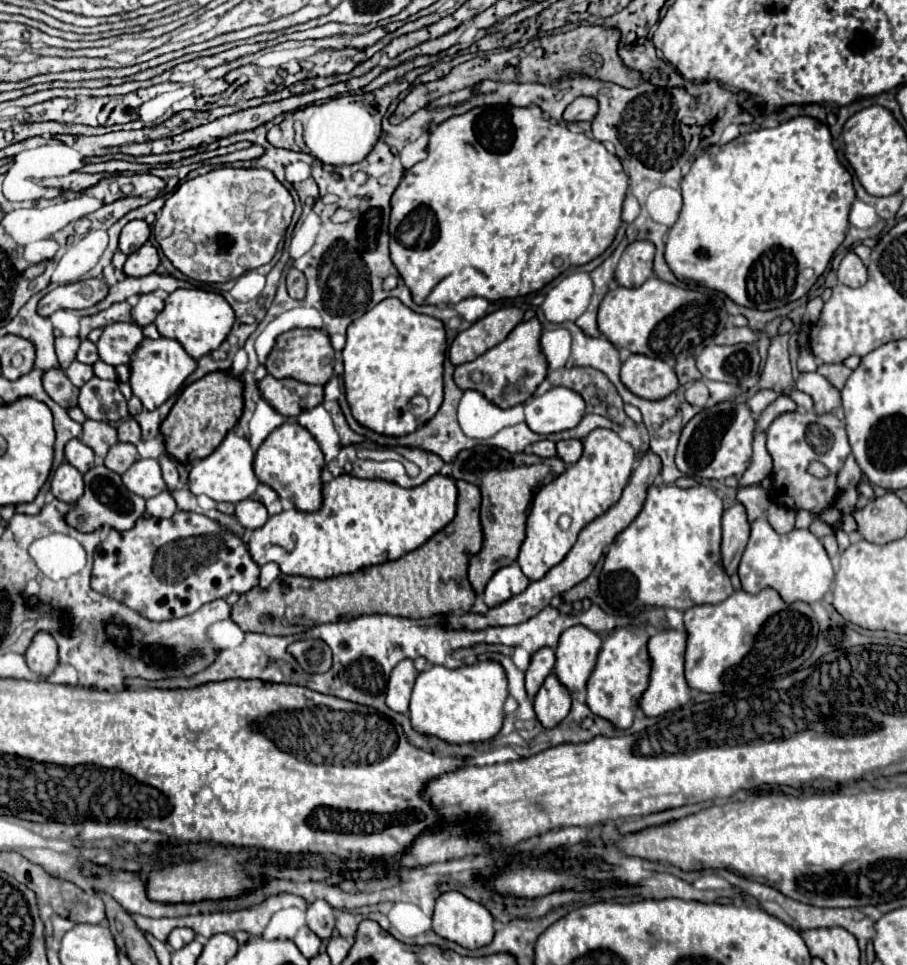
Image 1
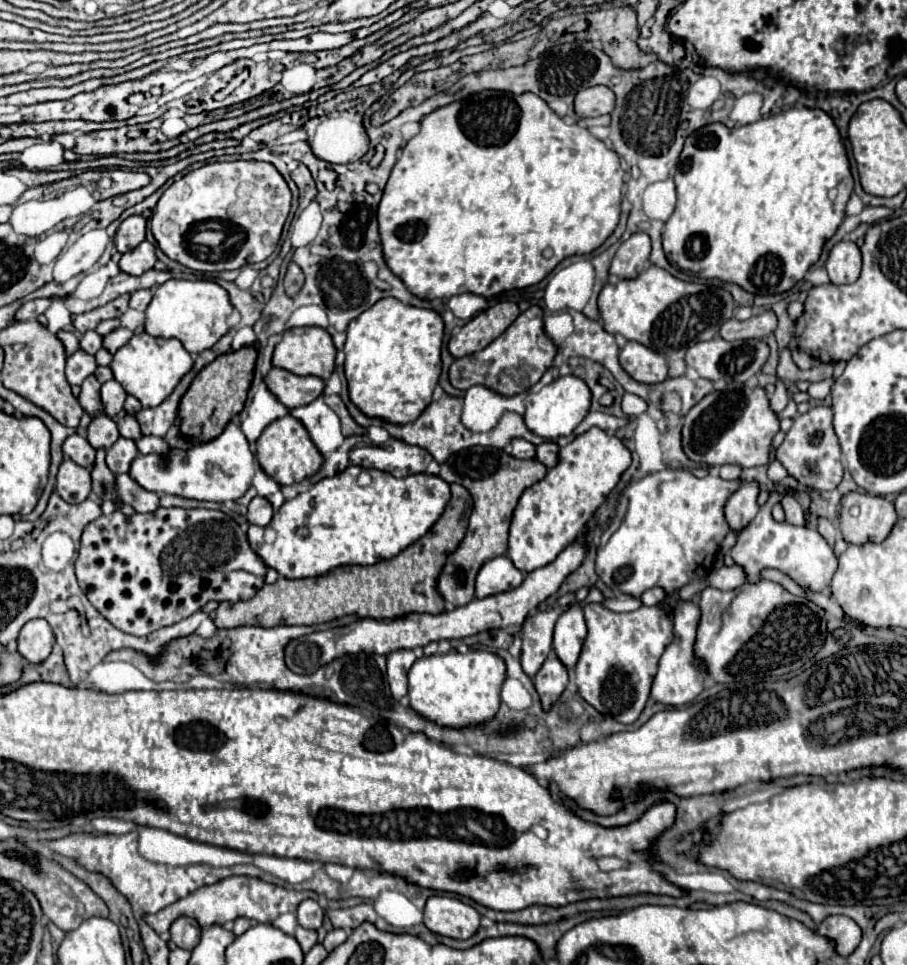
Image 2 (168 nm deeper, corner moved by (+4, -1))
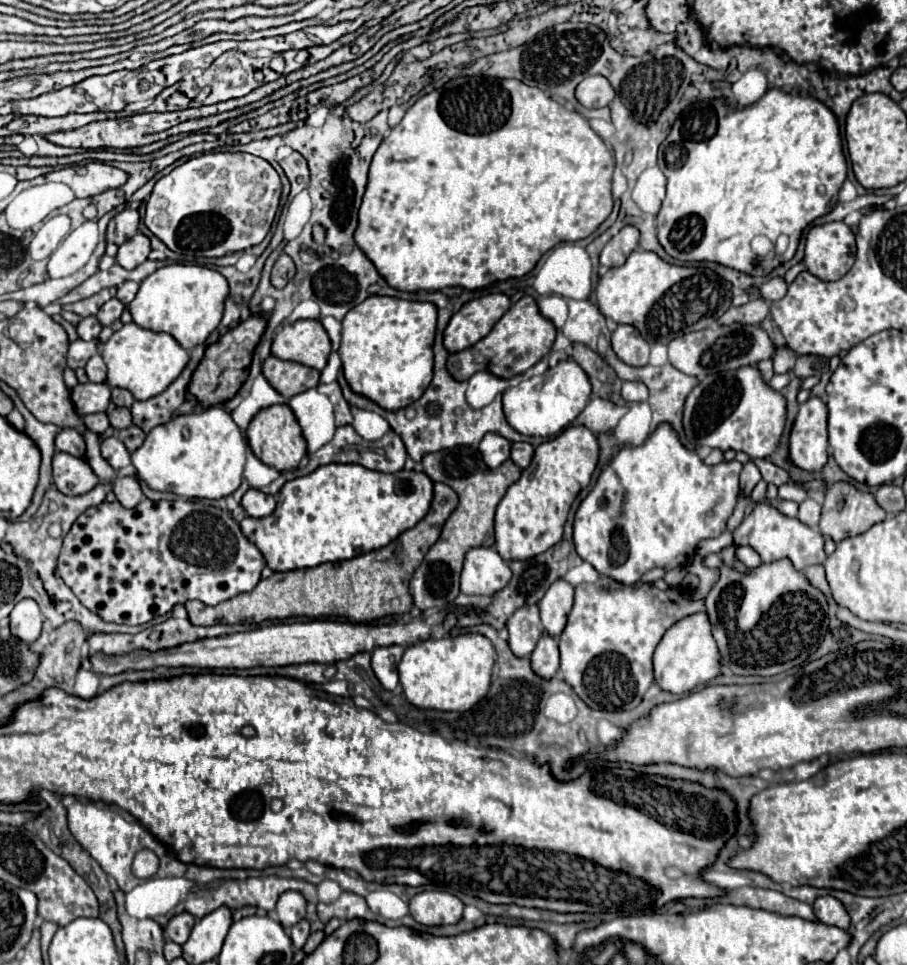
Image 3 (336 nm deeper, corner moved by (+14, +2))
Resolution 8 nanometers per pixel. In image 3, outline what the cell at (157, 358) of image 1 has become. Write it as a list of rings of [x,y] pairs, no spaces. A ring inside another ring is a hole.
[[[134,322],[124,324],[102,346],[102,358],[108,366],[108,384],[130,390],[136,400],[148,400],[164,392],[184,370],[188,352],[166,332],[150,332],[138,328]]]

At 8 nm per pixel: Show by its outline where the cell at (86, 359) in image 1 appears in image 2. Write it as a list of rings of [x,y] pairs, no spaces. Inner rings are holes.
[[[86,331],[82,337],[80,337],[80,349],[86,351],[86,353],[96,353],[100,347],[102,347],[102,335],[98,335],[96,331]]]

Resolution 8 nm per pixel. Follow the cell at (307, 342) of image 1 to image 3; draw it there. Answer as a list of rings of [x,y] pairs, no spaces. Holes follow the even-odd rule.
[[[296,320],[280,328],[272,342],[272,354],[280,360],[322,370],[328,362],[330,338],[318,320]]]

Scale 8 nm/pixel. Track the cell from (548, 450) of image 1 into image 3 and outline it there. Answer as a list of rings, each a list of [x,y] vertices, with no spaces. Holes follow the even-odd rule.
[[[486,434],[486,436],[482,438],[482,442],[478,444],[478,448],[480,448],[486,464],[488,464],[490,468],[498,468],[504,460],[510,458],[512,442],[506,440],[504,436],[500,436],[500,434]]]

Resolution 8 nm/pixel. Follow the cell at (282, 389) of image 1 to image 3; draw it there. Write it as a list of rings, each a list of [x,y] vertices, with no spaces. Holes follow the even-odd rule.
[[[270,356],[262,364],[262,374],[270,386],[286,398],[302,394],[310,388],[316,388],[320,382],[320,372],[296,362],[284,362],[276,356]]]

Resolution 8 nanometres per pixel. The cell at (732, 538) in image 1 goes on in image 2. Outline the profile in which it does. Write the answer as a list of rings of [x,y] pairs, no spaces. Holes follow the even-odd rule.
[[[756,481],[744,483],[726,503],[724,507],[724,515],[726,521],[732,529],[742,529],[746,527],[758,513],[760,505],[758,505],[758,493],[760,493],[760,485]]]

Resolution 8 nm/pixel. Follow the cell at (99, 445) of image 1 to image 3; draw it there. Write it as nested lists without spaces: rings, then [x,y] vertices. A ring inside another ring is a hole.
[[[104,412],[88,414],[88,416],[84,416],[82,420],[84,420],[86,428],[88,428],[90,432],[94,432],[94,434],[102,434],[102,432],[106,432],[106,428],[110,426],[110,422],[108,422],[108,416],[106,416]]]

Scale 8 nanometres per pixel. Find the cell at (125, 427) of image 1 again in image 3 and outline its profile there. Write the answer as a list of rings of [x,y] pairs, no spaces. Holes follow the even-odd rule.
[[[114,408],[110,414],[110,424],[116,428],[116,430],[124,430],[132,424],[132,416],[130,416],[130,410],[128,408]]]

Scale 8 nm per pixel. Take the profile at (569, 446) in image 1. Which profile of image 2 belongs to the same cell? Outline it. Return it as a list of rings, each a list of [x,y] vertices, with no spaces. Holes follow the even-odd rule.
[[[544,441],[536,447],[536,461],[540,461],[542,465],[546,465],[548,469],[554,467],[558,463],[558,445],[552,441]]]

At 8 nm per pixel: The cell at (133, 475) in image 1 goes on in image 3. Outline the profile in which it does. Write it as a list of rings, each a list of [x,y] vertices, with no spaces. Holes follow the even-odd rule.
[[[220,406],[206,408],[198,414],[176,416],[154,428],[144,444],[132,454],[132,466],[140,480],[152,490],[174,492],[186,498],[226,498],[242,482],[246,462],[246,442],[230,414]]]

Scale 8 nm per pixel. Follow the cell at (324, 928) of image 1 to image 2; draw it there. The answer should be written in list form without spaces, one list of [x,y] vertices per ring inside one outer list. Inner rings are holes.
[[[306,899],[298,905],[298,911],[296,911],[296,917],[298,917],[298,923],[306,929],[318,929],[322,925],[322,919],[324,919],[324,909],[318,905],[318,901],[314,899]]]

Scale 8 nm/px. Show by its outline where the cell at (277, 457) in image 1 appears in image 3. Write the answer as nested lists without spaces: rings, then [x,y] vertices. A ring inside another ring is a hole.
[[[274,404],[274,406],[258,412],[246,430],[246,438],[248,438],[248,444],[254,452],[254,456],[258,460],[262,460],[264,464],[276,468],[278,472],[298,468],[302,458],[306,456],[306,440],[302,436],[302,430],[296,422],[294,412],[290,410],[288,404]]]

